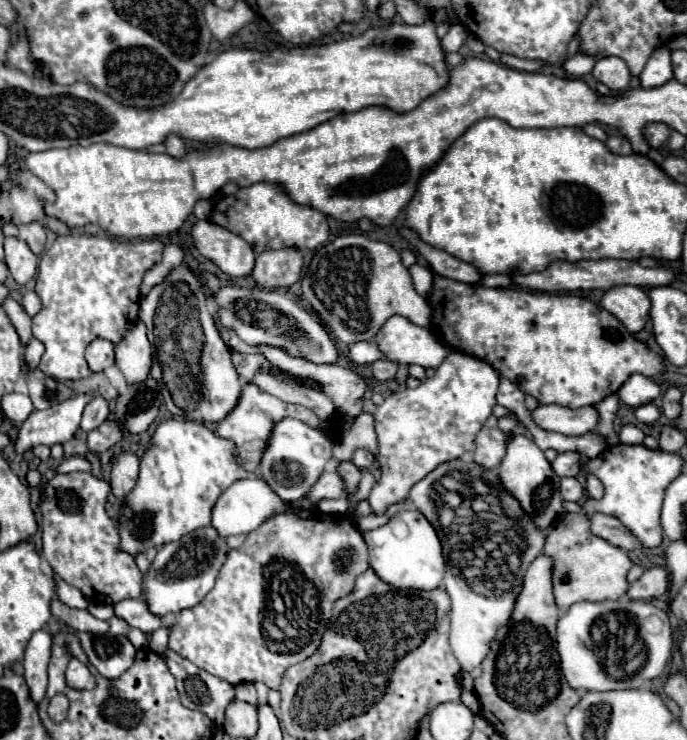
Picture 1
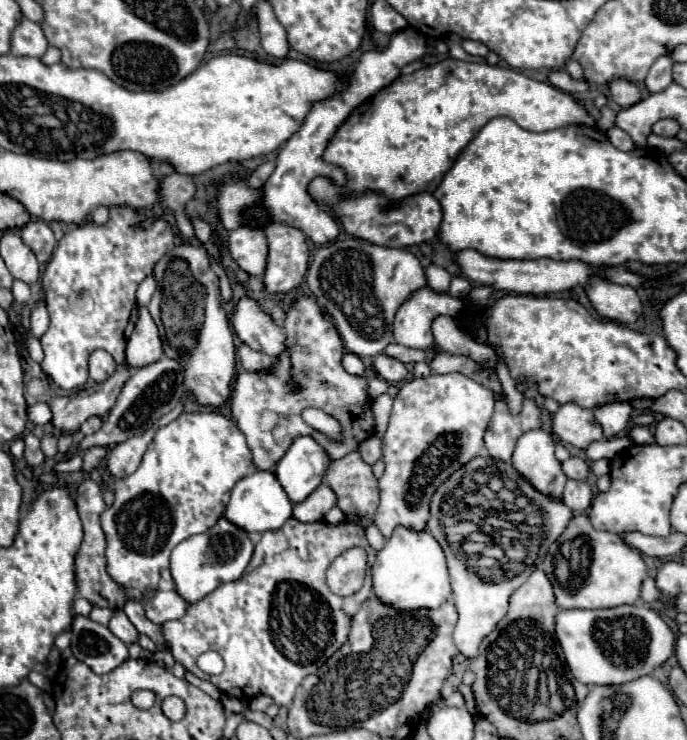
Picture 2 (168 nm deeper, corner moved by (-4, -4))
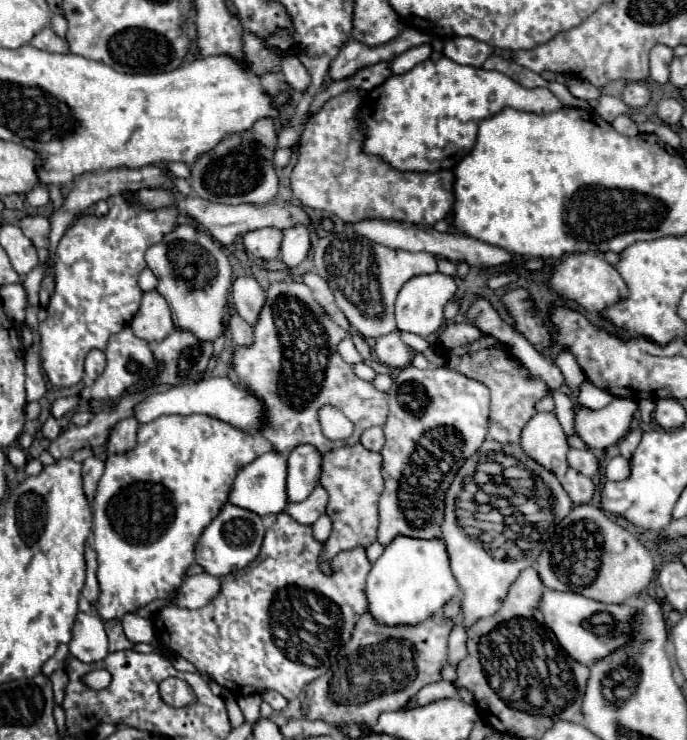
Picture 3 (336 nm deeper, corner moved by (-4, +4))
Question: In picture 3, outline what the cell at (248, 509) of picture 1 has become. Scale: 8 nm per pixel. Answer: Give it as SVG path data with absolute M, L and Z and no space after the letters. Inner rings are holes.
M275 450L265 452L257 456L241 474L237 474L233 482L233 490L229 494L229 502L247 510L253 510L259 516L267 514L279 514L287 506L287 490L285 490L285 478L287 478L287 458Z

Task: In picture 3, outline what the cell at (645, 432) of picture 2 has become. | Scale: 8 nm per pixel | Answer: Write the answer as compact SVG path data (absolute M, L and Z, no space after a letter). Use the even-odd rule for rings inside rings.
M642 399L638 401L638 409L641 414L641 419L645 423L651 421L651 413L655 408L655 402L652 399Z

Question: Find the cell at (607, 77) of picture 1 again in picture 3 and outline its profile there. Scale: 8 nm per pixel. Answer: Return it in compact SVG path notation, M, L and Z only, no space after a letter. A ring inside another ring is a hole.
M631 82L623 90L623 102L631 108L643 108L649 104L649 100L651 100L651 92L641 82Z

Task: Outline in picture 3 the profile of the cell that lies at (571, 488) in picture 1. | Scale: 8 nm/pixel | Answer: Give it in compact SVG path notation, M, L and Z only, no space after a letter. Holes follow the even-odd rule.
M569 468L565 478L561 480L565 492L571 496L573 504L587 504L591 498L593 498L593 492L595 492L595 486L591 482L591 478L583 476L581 472Z

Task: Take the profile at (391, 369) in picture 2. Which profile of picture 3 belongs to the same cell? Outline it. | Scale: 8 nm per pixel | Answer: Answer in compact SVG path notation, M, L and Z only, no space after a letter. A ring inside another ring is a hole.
M399 330L377 338L375 354L389 368L405 368L411 362L411 350L403 344Z

